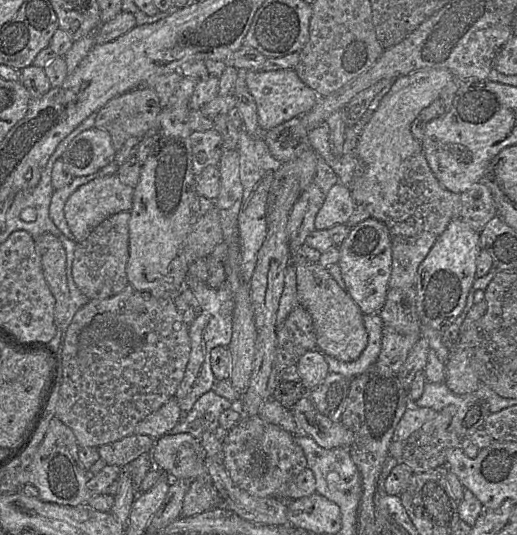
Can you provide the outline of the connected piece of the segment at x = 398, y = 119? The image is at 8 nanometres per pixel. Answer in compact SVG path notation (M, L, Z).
M423 68L407 75L396 77L387 93L379 100L370 120L363 128L358 139L356 155L358 166L350 186L356 204L365 204L374 217L388 228L392 239L392 269L389 289L416 287L417 270L438 237L448 224L460 218L460 194L445 189L434 176L425 158L421 142L411 132L412 122L422 109L440 95L441 90L453 79L447 69Z

